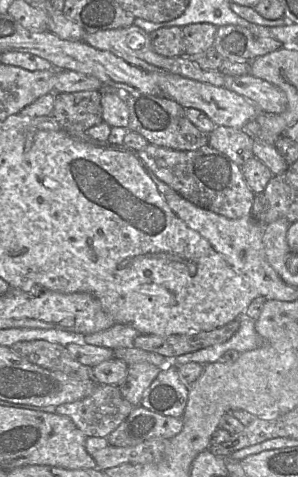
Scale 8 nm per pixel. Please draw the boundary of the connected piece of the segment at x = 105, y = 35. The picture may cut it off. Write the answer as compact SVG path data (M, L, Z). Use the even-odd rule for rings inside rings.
M135 25L98 31L95 33L86 33L82 41L96 49L109 51L129 64L139 67L147 72L179 75L199 82L212 84L214 86L223 86L224 84L225 75L219 70L202 70L192 58L185 55L178 57L165 57L156 53L151 45L149 34Z

